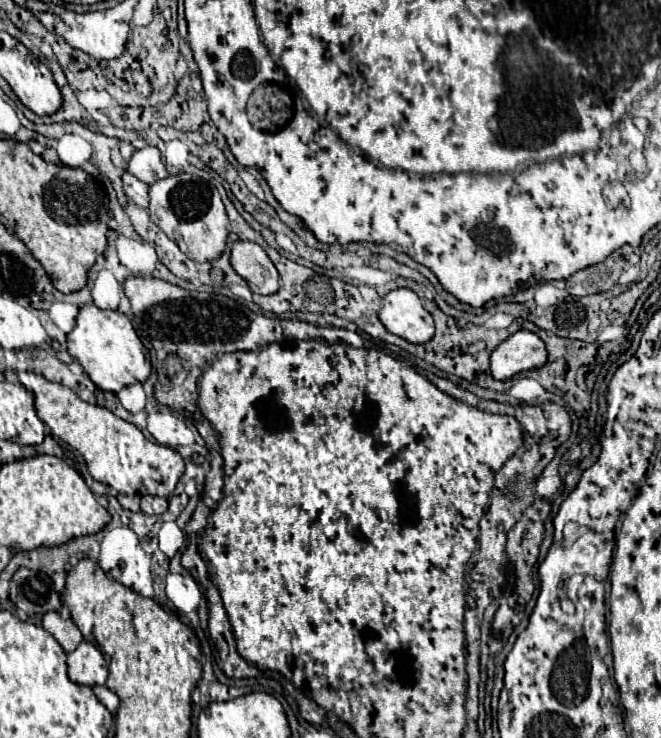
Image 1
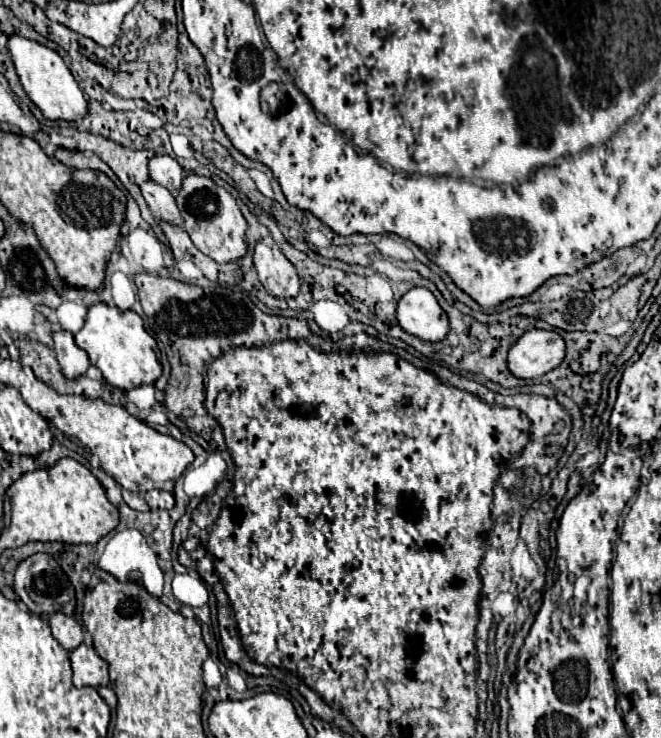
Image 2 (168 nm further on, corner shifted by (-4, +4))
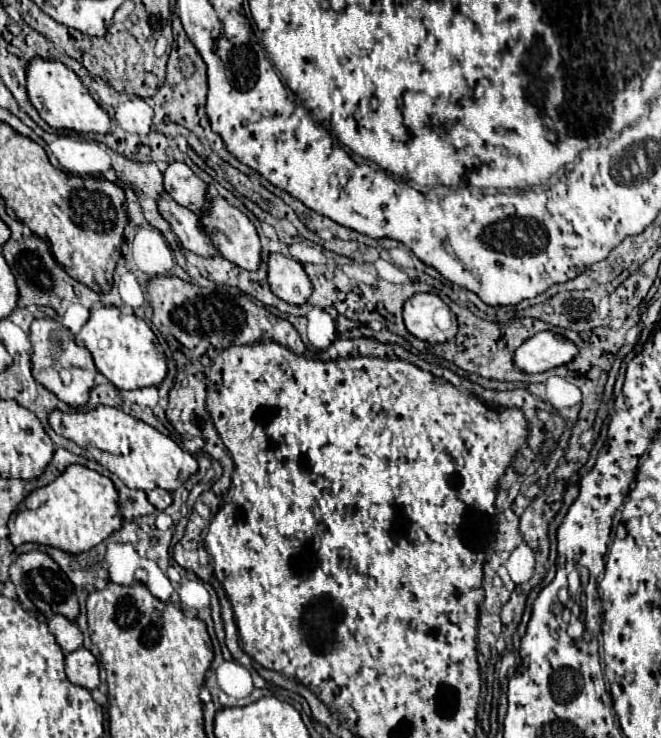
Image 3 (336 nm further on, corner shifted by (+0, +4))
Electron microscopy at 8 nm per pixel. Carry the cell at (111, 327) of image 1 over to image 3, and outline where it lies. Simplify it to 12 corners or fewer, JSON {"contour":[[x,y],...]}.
{"contour":[[93,307],[75,341],[117,389],[159,385],[167,361],[151,327]]}

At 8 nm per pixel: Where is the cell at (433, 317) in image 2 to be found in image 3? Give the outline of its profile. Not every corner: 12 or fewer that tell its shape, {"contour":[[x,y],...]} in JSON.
{"contour":[[435,293],[413,295],[407,331],[427,343],[457,335],[457,317]]}

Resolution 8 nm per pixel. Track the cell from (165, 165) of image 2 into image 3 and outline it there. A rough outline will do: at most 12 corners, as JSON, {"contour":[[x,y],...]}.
{"contour":[[185,163],[163,173],[165,191],[203,215],[209,185]]}

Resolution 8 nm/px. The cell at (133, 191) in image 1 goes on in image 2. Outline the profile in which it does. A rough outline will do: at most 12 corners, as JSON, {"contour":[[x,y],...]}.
{"contour":[[155,181],[139,185],[151,213],[167,223],[183,219],[175,197]]}

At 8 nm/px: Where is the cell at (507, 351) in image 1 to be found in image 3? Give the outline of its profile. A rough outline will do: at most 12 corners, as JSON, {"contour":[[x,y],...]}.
{"contour":[[541,331],[515,351],[525,373],[543,373],[569,363],[577,345]]}

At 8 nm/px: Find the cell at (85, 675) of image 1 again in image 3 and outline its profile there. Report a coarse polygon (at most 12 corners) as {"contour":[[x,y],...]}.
{"contour":[[85,647],[65,655],[73,685],[99,687],[99,663]]}

